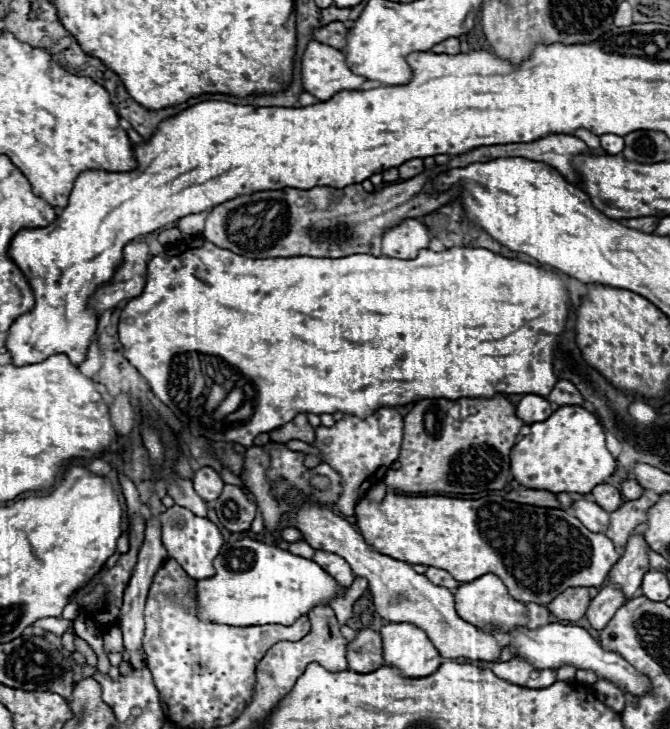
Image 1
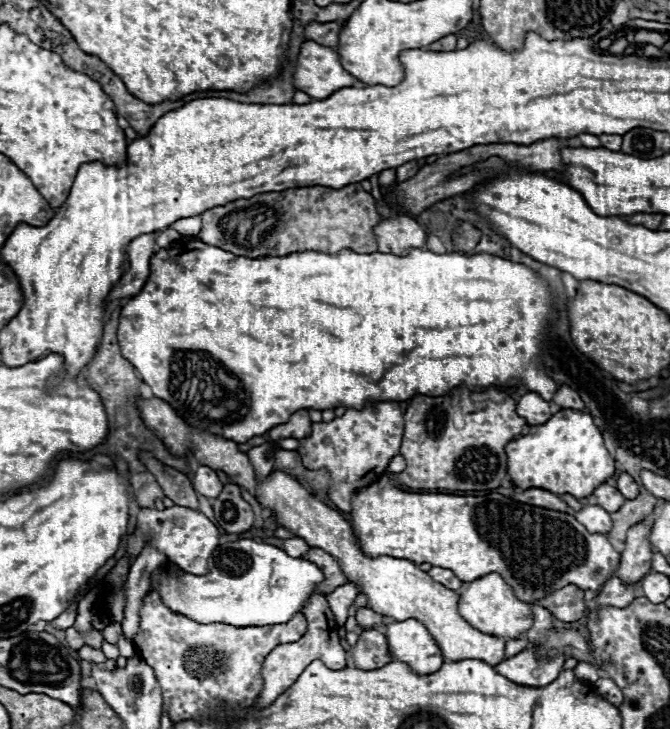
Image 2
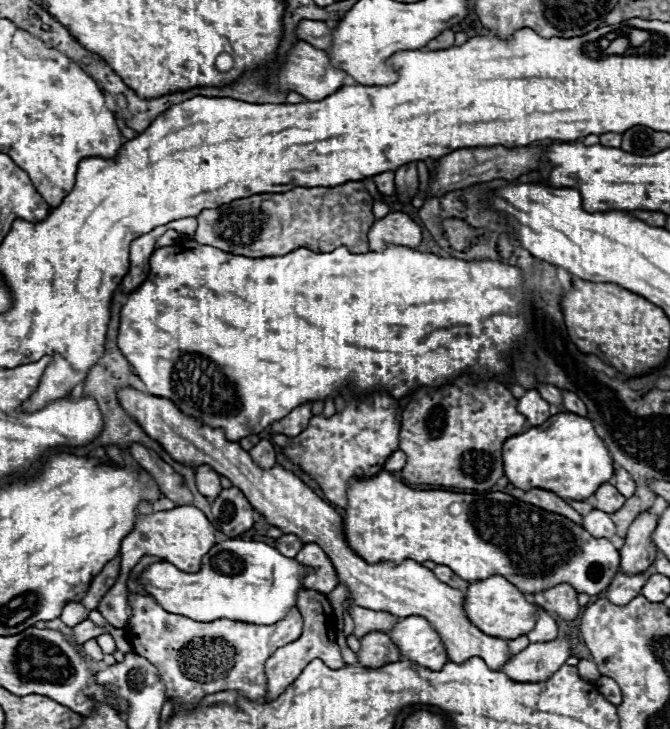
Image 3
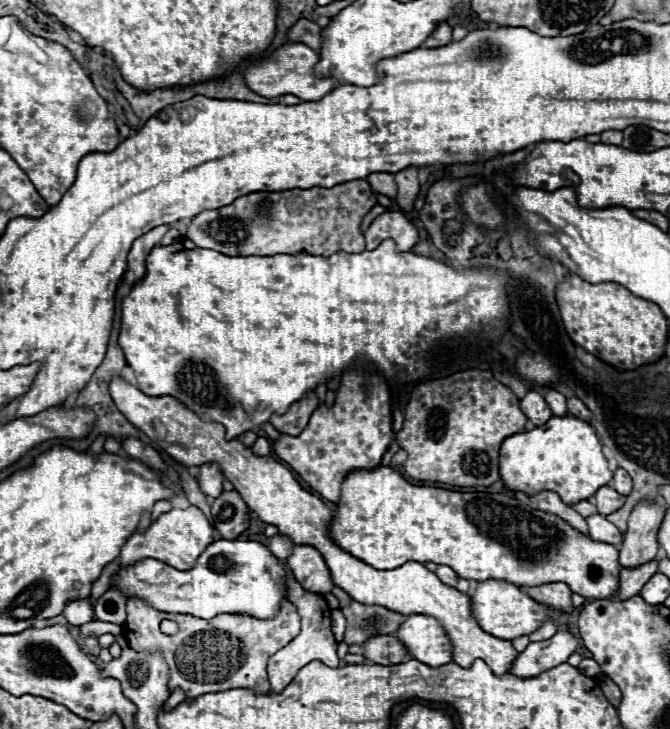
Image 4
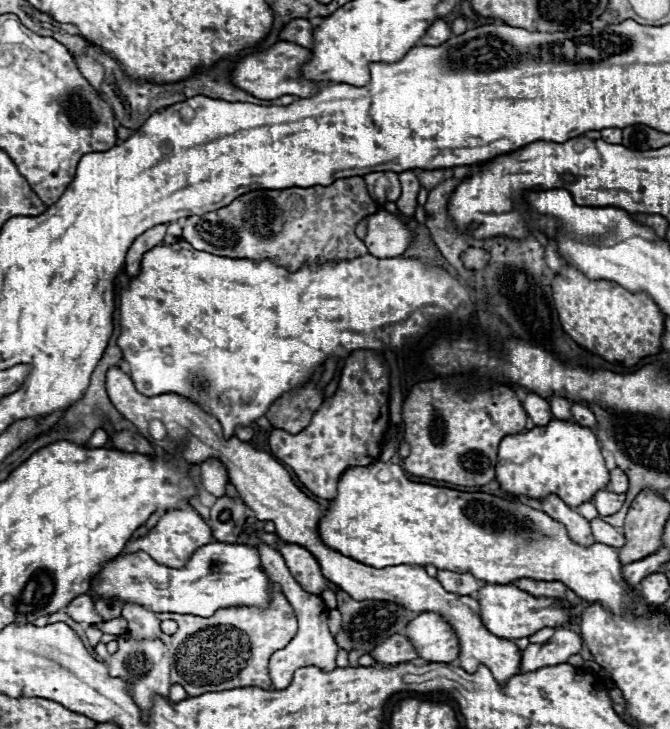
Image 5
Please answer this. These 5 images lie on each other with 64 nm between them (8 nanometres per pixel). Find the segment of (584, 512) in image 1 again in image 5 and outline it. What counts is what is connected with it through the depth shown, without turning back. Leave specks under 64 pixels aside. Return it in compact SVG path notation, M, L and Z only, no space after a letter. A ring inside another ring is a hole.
M600 518L592 520L592 522L590 522L590 526L592 526L592 534L594 534L596 542L606 544L606 546L614 546L614 548L622 548L622 546L626 544L624 534L620 534L620 530L618 530L618 528L614 528L614 526L610 526L610 524L602 522Z

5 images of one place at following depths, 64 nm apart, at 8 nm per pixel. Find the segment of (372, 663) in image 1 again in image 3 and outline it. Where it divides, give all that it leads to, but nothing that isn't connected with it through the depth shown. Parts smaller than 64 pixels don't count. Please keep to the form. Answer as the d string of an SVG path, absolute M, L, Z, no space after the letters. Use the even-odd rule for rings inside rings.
M370 632L360 640L360 644L362 646L358 652L358 660L362 666L378 668L378 666L386 666L402 660L396 644L384 632Z

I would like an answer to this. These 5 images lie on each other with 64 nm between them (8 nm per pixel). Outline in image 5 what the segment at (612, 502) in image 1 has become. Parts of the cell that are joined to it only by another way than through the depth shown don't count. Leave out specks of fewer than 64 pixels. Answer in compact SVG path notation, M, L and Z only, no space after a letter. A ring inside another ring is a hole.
M600 490L594 496L594 504L596 504L600 516L616 514L620 510L620 506L624 504L624 500L626 500L626 494L616 494L616 492L610 492L610 490Z

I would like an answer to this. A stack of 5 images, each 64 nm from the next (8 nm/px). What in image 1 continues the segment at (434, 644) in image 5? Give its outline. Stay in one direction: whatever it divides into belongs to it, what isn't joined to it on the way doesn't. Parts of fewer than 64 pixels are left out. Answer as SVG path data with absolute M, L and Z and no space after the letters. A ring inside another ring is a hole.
M410 622L386 624L380 630L384 640L384 662L396 666L408 678L430 676L442 664L442 656L426 632Z

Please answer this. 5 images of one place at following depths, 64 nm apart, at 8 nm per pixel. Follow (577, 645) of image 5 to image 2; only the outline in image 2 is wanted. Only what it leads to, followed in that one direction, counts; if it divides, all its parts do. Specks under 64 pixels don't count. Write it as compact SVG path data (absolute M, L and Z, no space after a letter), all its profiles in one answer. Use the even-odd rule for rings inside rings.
M526 648L520 654L506 658L504 662L500 662L496 668L498 674L506 676L508 680L516 682L516 684L524 684L524 686L546 686L550 684L562 670L566 656L558 654L558 658L554 660L546 660L546 658L538 658L534 654L534 650Z

